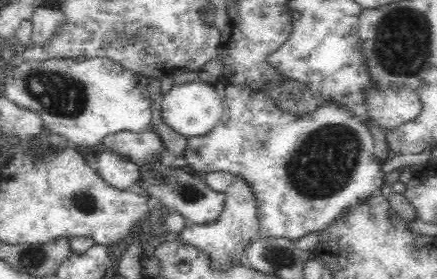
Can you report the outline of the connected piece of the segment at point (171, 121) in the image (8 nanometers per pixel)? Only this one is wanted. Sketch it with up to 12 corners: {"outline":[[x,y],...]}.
{"outline":[[173,85],[161,121],[187,141],[223,115],[215,85]]}

